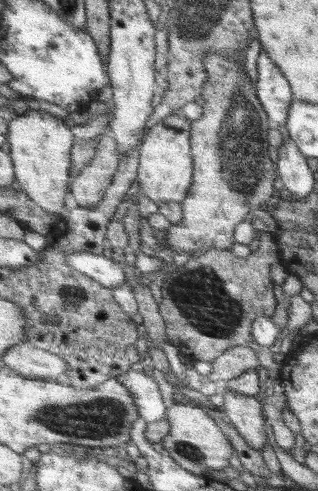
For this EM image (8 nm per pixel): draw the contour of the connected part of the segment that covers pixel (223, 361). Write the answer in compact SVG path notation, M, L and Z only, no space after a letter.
M240 345L224 351L211 362L212 370L208 373L210 381L234 379L248 370L257 370L260 366L256 353L248 346Z

